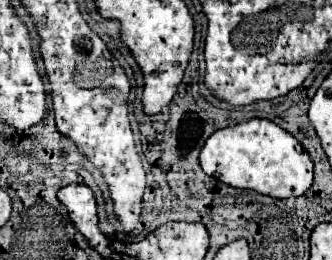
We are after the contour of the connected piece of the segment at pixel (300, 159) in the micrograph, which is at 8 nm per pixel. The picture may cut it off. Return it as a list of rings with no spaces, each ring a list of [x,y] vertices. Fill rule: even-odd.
[[[263,118],[213,132],[201,150],[201,168],[229,186],[255,190],[273,198],[301,196],[313,182],[313,160],[307,150],[287,130]]]

